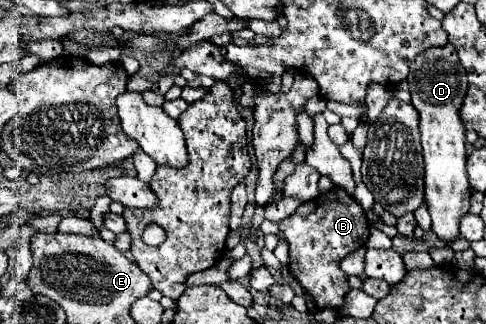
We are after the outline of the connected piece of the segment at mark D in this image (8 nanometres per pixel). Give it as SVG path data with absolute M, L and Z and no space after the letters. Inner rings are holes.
M452 44L432 46L410 64L408 84L412 92L412 106L420 112L420 132L424 150L424 194L432 216L432 232L452 244L460 236L460 220L470 210L470 184L466 174L466 150L464 150L464 124L458 116L458 108L464 100L468 80L466 70L460 64Z

